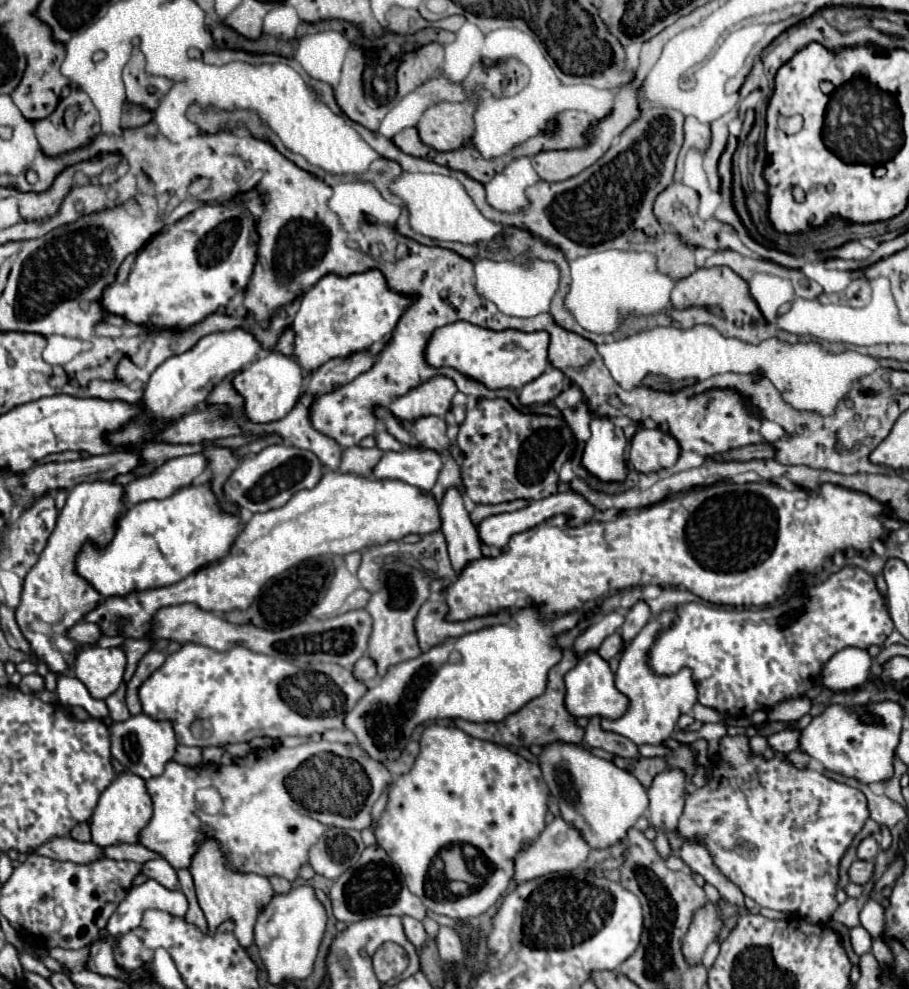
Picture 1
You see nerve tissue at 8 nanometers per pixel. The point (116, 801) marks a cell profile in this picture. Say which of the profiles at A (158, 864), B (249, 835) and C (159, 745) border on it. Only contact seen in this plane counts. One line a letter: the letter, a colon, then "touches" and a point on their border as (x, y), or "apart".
A: apart
B: touches (152, 810)
C: touches (136, 773)

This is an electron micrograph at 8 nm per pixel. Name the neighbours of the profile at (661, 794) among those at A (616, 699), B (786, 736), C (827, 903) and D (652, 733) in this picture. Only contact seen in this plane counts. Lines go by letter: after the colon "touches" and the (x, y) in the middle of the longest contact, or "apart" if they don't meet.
A: apart
B: apart
C: touches (680, 815)
D: apart

